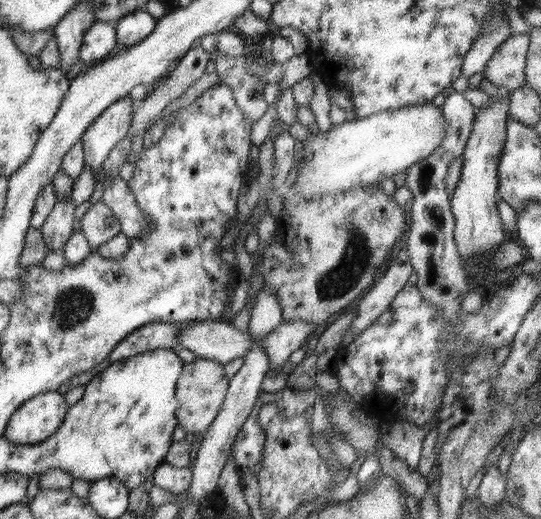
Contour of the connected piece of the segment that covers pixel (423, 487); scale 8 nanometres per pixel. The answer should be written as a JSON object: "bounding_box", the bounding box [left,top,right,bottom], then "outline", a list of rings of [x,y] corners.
{"bounding_box":[379,447,430,500],"outline":[[[383,447],[379,450],[380,467],[382,472],[393,477],[401,488],[405,489],[409,495],[413,495],[417,500],[429,489],[430,483],[423,477],[417,467],[412,468],[404,460],[398,459],[390,448]]]}

